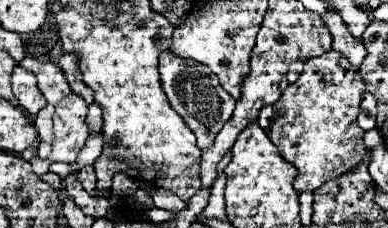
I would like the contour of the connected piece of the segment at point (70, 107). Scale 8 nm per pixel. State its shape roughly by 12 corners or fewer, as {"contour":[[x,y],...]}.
{"contour":[[77,94],[55,106],[53,152],[33,158],[41,176],[53,162],[75,162],[89,138],[87,104]]}

